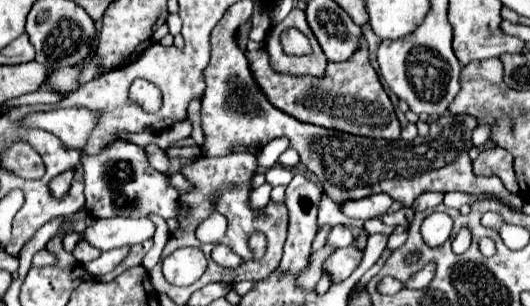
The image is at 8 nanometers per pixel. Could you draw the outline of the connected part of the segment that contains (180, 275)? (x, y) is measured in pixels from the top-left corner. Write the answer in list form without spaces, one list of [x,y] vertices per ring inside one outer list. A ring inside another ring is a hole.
[[[182,247],[176,249],[172,255],[168,255],[162,261],[162,265],[168,283],[186,287],[198,281],[206,271],[206,257],[198,247]]]

